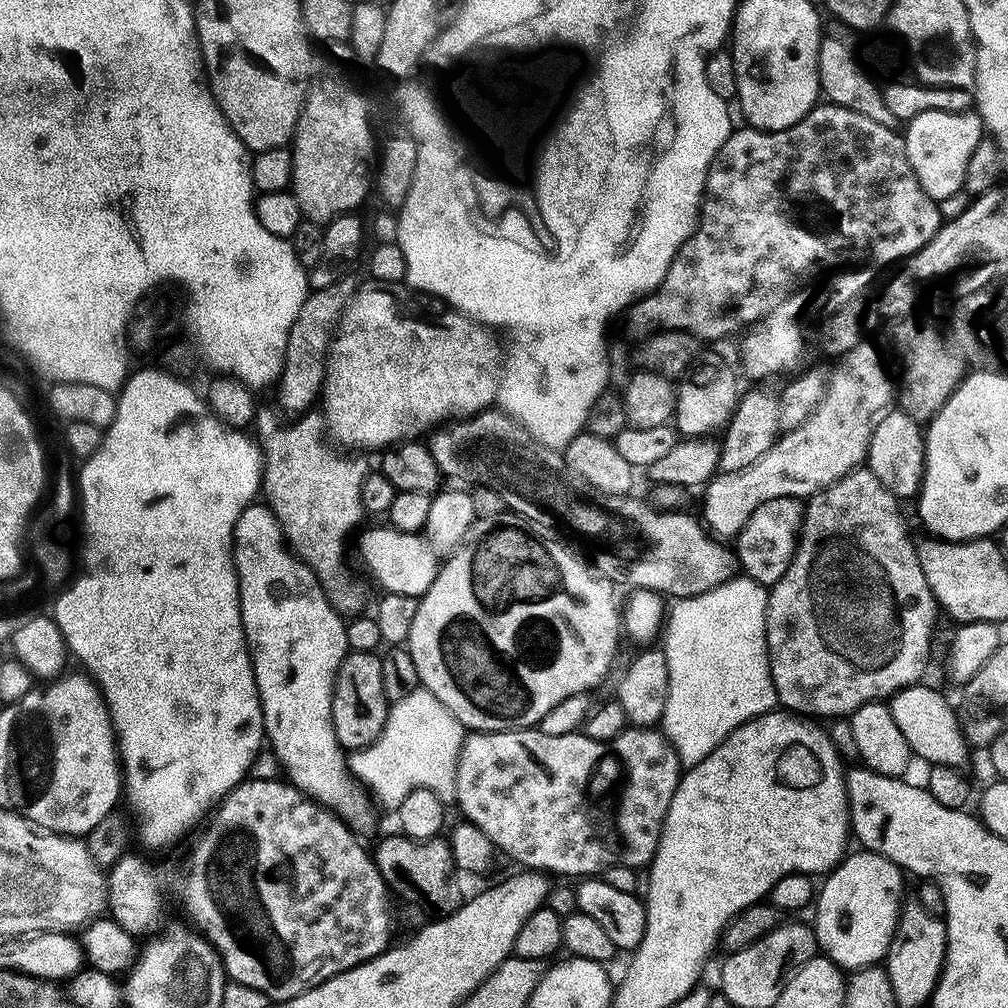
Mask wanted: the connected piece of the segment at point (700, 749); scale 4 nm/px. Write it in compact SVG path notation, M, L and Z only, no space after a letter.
M740 574L735 578L727 580L722 586L714 590L706 590L706 594L697 596L686 596L675 601L676 604L667 609L666 623L662 628L662 651L665 658L665 664L668 667L668 693L666 694L666 706L664 707L664 719L662 721L662 731L665 738L672 744L676 751L676 757L681 765L691 766L702 762L718 745L731 734L738 726L742 726L748 720L753 720L755 716L761 716L767 712L773 711L777 707L778 701L774 682L770 674L770 662L768 661L768 647L766 646L766 606L768 605L769 589L754 582L749 576Z

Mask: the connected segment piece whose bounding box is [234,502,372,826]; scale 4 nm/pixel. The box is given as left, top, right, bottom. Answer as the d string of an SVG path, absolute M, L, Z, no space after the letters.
M253 502L240 515L234 541L236 577L240 580L240 617L248 656L252 659L254 678L264 715L264 734L272 743L272 752L284 767L283 775L293 788L300 789L309 800L331 810L349 825L364 824L371 818L369 797L348 771L345 749L341 748L332 725L332 691L340 663L350 649L346 624L333 608L312 569L288 546L284 532L267 503Z

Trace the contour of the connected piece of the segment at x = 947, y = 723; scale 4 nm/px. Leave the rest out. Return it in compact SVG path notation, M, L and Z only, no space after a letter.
M917 682L894 693L887 701L888 713L894 718L902 738L911 746L913 753L929 765L944 764L947 768L960 768L970 753L970 745L960 733L960 721L957 713L935 692L927 688L924 682Z

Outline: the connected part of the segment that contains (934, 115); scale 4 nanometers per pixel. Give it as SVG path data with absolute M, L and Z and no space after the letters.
M945 107L931 108L919 112L907 121L908 129L902 132L904 149L912 167L912 173L918 178L924 193L932 200L945 202L956 191L964 188L966 170L970 166L970 158L985 135L986 129L980 113L946 112Z

